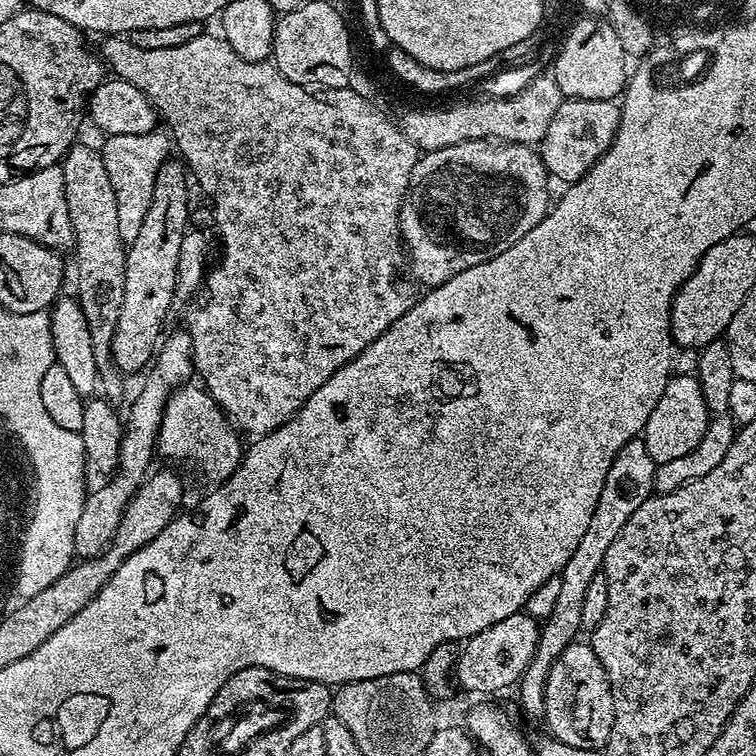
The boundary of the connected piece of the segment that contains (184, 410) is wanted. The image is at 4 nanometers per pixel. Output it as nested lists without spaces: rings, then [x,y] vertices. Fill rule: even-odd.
[[[189,382],[180,385],[169,396],[162,414],[160,431],[156,433],[156,446],[161,457],[164,455],[168,460],[197,464],[206,479],[212,480],[211,482],[223,482],[229,480],[234,470],[240,467],[240,439],[241,433],[224,415],[223,408],[216,403],[207,388],[199,383]]]

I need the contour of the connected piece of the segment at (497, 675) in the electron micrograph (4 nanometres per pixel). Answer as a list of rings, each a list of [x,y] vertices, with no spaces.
[[[521,610],[472,636],[461,647],[456,661],[454,678],[457,685],[459,682],[464,689],[476,694],[492,694],[517,685],[534,658],[540,629],[539,621]]]

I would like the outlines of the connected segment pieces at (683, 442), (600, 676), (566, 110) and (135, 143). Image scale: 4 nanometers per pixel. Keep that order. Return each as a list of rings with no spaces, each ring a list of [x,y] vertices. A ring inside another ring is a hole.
[[[673,374],[666,382],[666,390],[662,390],[662,398],[658,398],[658,406],[654,406],[654,410],[650,410],[650,418],[646,418],[642,439],[646,450],[650,450],[650,458],[654,458],[657,465],[690,454],[690,450],[702,442],[709,419],[706,398],[702,398],[702,386],[695,375]]]
[[[574,642],[562,650],[562,654],[554,662],[550,674],[546,678],[546,694],[544,695],[543,723],[548,723],[547,731],[566,746],[579,748],[603,749],[610,738],[610,730],[614,722],[614,702],[610,682],[606,678],[606,670],[602,662],[598,662],[598,654],[594,654],[591,643]]]
[[[564,99],[554,114],[550,127],[541,138],[538,151],[542,162],[548,167],[549,177],[564,180],[565,185],[580,180],[588,169],[599,160],[602,153],[612,144],[616,128],[620,124],[620,109],[615,99],[574,100]]]
[[[160,130],[140,135],[109,136],[103,142],[100,153],[116,194],[120,238],[129,244],[138,236],[139,227],[146,218],[153,201],[157,172],[169,159],[172,142],[169,135]]]

